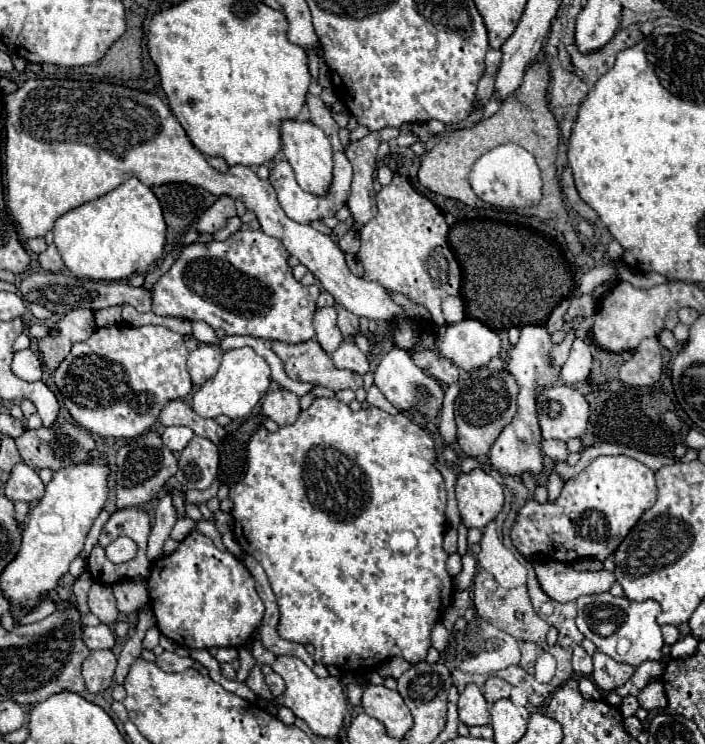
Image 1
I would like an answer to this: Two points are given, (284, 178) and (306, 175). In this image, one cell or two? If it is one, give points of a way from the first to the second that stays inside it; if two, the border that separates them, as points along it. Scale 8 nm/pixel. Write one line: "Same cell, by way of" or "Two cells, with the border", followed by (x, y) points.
Two cells, with the border (281, 158), (284, 158), (291, 164), (297, 184), (305, 192), (323, 195), (327, 193), (333, 181), (332, 157), (334, 151)

